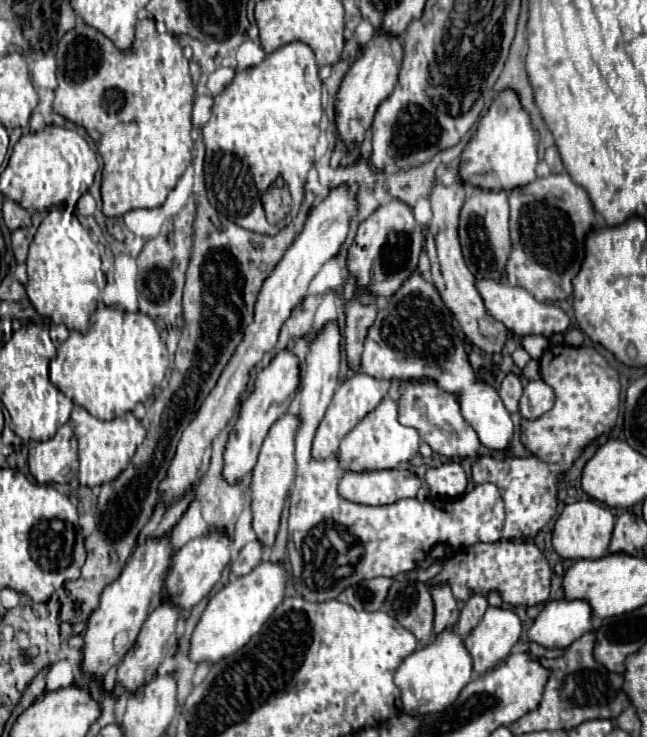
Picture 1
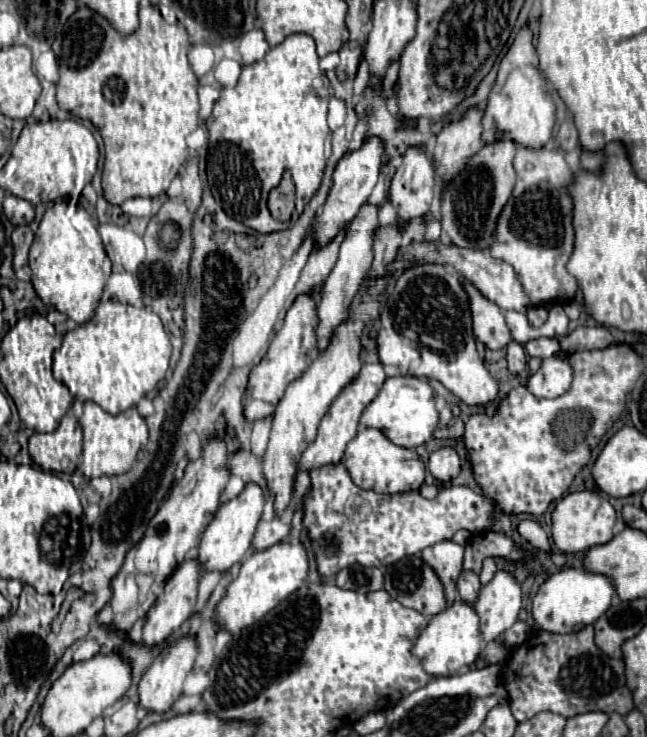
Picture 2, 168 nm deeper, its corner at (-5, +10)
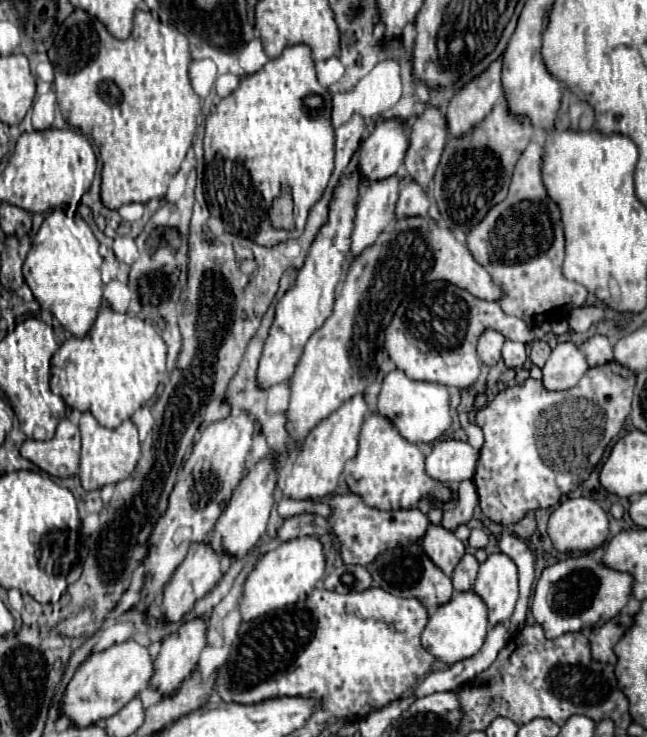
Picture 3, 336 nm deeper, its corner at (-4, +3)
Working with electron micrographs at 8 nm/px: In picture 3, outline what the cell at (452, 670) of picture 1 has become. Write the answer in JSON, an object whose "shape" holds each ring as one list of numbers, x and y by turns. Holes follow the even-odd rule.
{"shape":[[471,591,457,593,449,603,437,607,437,611,429,617,429,623,421,635,421,645,431,655,435,655,435,659,439,659,447,665,453,665,453,663,473,657,481,649,487,629,489,629,487,609,485,609,481,597]]}

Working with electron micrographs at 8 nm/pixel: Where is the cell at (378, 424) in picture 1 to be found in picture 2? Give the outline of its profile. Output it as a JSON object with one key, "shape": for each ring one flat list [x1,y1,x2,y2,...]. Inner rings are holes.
{"shape":[[414,376,388,378,378,396,362,412,360,424,368,428,382,428,382,432,386,432,386,436,390,436,394,444,404,448,416,448,420,444,426,444,438,426,436,392,424,378]]}

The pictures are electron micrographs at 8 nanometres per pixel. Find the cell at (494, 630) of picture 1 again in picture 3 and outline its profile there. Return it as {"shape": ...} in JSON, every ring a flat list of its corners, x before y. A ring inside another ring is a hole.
{"shape":[[503,553,489,555,479,569,473,591,483,599,487,607,489,625,507,625,519,593,515,563]]}

